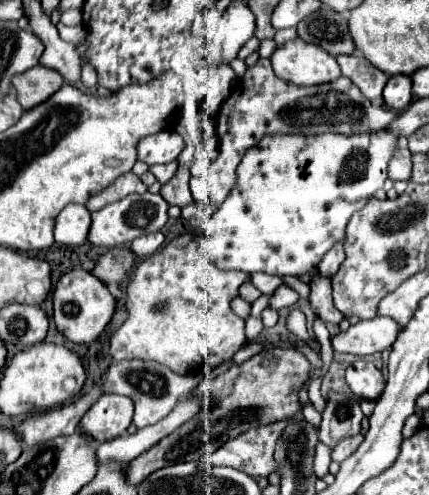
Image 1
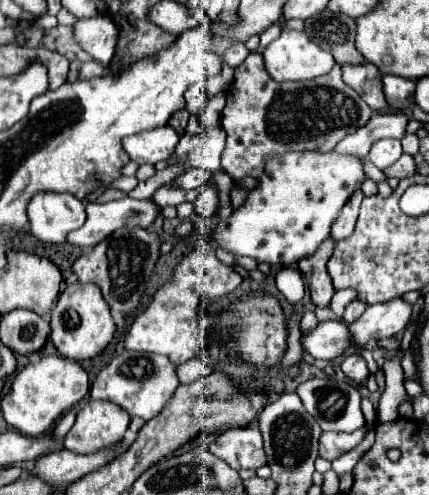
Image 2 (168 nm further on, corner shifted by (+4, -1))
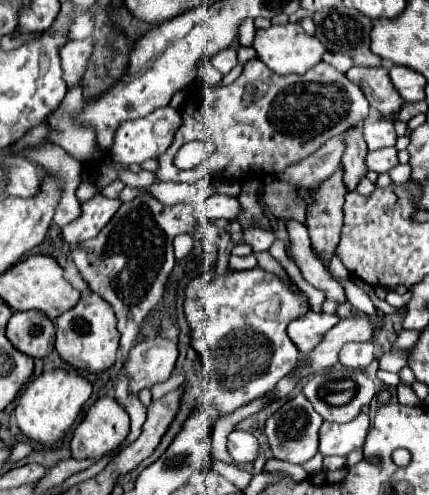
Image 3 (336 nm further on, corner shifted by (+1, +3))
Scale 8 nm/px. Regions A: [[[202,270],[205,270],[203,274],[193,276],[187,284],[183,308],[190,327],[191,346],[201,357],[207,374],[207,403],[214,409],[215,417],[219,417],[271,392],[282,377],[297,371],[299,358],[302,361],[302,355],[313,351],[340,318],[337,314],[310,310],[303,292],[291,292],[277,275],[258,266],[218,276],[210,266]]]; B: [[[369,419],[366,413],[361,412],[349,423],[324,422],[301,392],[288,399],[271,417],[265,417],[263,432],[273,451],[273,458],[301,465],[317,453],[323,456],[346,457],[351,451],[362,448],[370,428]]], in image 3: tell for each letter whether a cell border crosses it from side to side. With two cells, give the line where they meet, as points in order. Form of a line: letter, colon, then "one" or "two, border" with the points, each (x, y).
A: two, border (310, 310), (295, 318), (286, 327), (286, 334), (301, 356)
B: two, border (323, 421), (318, 429), (318, 452)

